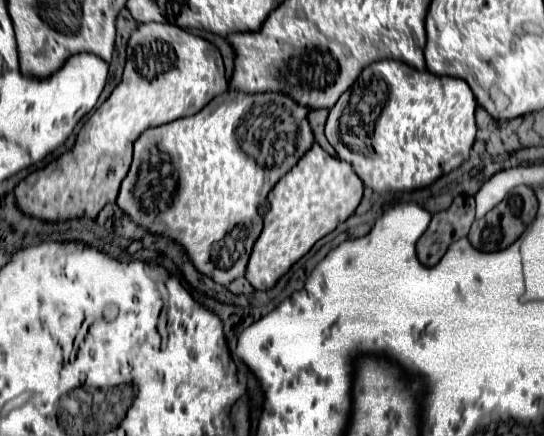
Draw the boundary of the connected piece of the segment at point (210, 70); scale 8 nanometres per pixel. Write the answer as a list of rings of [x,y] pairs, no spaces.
[[[141,24],[129,38],[121,84],[83,124],[69,152],[17,184],[17,206],[51,222],[97,216],[105,204],[117,200],[121,182],[131,166],[133,142],[147,128],[197,114],[211,98],[225,90],[229,90],[229,82],[225,78],[223,56],[215,44],[175,24]]]

